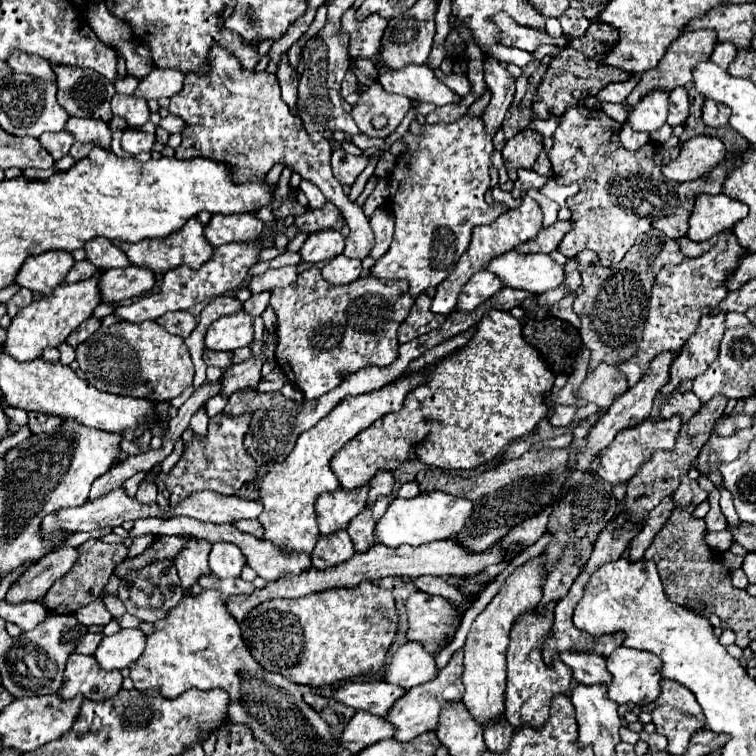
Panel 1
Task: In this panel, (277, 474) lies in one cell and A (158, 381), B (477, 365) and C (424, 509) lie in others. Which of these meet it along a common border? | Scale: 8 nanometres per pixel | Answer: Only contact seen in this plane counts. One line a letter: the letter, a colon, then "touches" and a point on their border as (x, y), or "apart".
A: apart
B: touches (371, 425)
C: apart

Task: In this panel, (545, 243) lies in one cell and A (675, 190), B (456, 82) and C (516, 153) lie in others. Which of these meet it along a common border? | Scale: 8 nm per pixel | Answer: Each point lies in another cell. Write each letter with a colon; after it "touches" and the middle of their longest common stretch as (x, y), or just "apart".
A: touches (566, 233)
B: apart
C: apart

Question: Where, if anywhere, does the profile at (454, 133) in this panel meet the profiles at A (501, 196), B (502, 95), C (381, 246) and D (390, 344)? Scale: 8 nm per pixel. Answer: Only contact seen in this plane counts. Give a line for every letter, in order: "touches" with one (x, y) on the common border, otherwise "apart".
A: touches (503, 204)
B: touches (484, 126)
C: touches (394, 230)
D: touches (394, 279)

